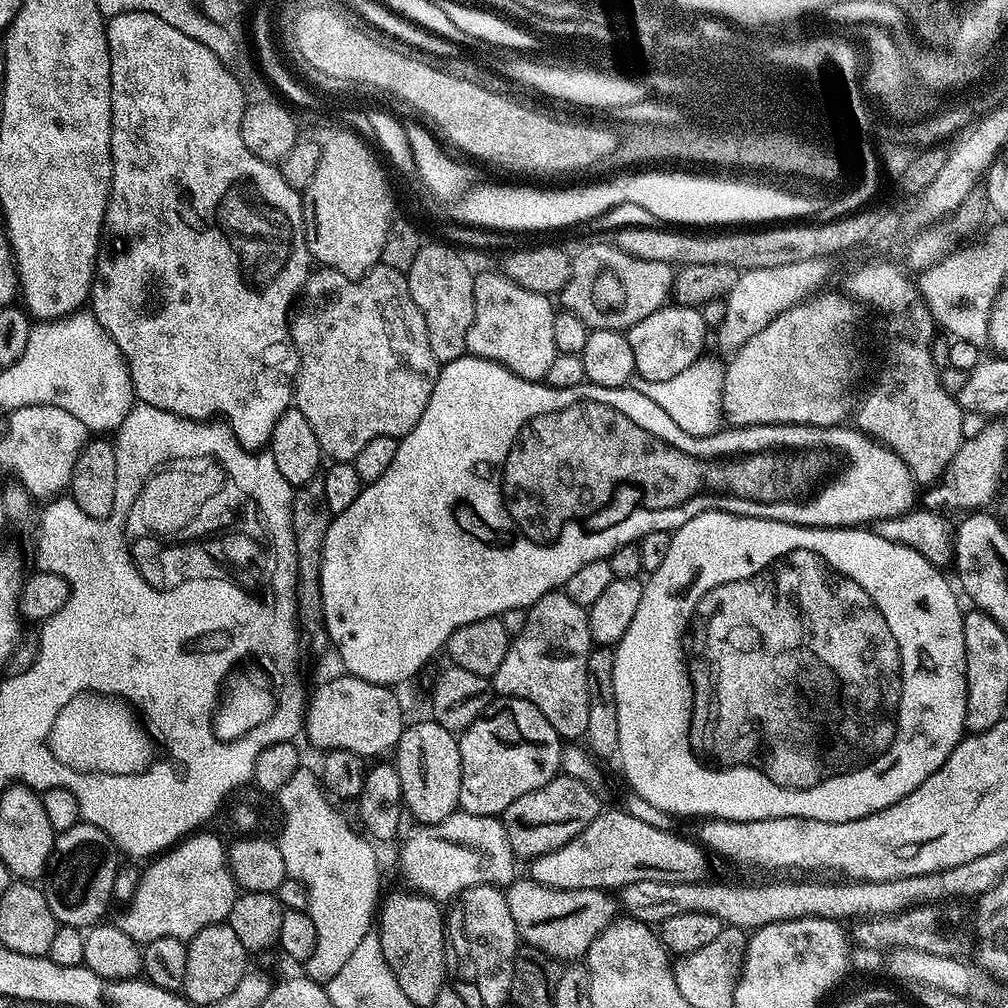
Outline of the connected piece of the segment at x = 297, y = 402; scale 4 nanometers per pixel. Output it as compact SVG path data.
M375 266L369 269L369 271L360 279L352 279L348 276L343 276L338 272L338 270L326 267L321 267L318 271L320 272L313 271L311 275L309 275L308 281L304 284L302 289L302 301L304 300L304 305L301 306L300 313L298 313L298 308L298 311L291 317L290 320L292 342L296 345L296 350L300 354L300 367L296 369L294 377L294 407L296 407L296 409L298 409L302 414L306 414L306 422L310 422L310 430L314 430L314 438L318 438L320 451L329 461L352 462L355 461L358 450L362 450L362 446L366 446L366 442L370 442L370 438L382 438L383 436L395 436L399 438L401 436L405 436L407 432L412 432L414 430L414 426L418 422L418 418L422 418L422 410L426 410L426 402L430 402L430 394L434 394L434 382L440 376L441 365L437 364L434 354L430 350L430 338L426 334L426 318L422 318L422 310L418 310L418 306L414 306L414 298L410 298L410 286L408 285L408 277L405 273L385 266Z

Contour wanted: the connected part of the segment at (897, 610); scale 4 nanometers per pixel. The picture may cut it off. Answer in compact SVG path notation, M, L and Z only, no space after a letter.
M703 512L690 522L686 522L681 528L672 532L670 551L662 566L654 570L643 581L642 602L638 602L638 610L634 610L634 619L630 622L630 630L615 645L614 651L614 698L618 710L618 742L620 751L618 761L624 767L624 776L628 779L631 791L637 796L646 798L658 810L666 810L677 818L683 816L704 816L700 818L715 818L717 820L765 820L766 818L782 818L783 816L797 816L798 818L814 818L818 822L850 822L854 818L866 818L886 806L894 806L906 794L910 794L934 770L950 758L950 754L956 745L964 739L966 729L966 650L964 649L964 612L948 585L945 573L936 568L918 550L910 550L910 546L898 546L898 542L886 542L874 530L864 526L854 528L803 528L801 524L787 524L777 520L763 520L753 516L735 516L729 512Z

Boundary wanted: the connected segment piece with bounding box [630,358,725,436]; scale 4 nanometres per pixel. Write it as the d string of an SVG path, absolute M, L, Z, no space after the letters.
M708 359L695 360L690 366L686 366L686 370L682 370L682 374L677 374L675 378L666 378L666 382L650 382L646 378L633 375L630 386L646 394L650 402L658 402L658 406L662 406L662 410L666 410L666 414L670 414L670 418L674 418L674 422L682 426L682 430L686 430L686 434L709 436L721 431L724 420L722 394L725 365Z

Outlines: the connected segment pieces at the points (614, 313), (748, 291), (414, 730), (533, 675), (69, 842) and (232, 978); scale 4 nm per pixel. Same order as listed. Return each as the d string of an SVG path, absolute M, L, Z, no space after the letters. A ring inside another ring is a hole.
M588 242L584 249L580 253L575 253L572 256L572 273L568 279L568 285L564 287L563 292L559 293L558 300L561 300L563 307L567 311L572 312L578 318L582 318L582 322L590 330L597 328L598 330L614 330L615 332L627 333L629 328L633 328L638 322L642 322L642 318L646 318L646 314L654 314L654 310L665 307L666 301L669 299L672 282L674 279L674 268L673 265L667 264L666 262L646 262L642 258L634 258L630 254L626 254L622 250L618 250L615 243L608 242L608 244L590 244L594 242Z
M827 259L807 260L790 262L790 266L770 266L770 270L741 271L738 282L734 282L734 290L730 290L724 300L726 318L714 336L714 340L720 343L721 350L735 354L747 340L758 334L758 330L766 330L766 326L770 326L778 314L817 295L828 280L828 264Z
M431 718L409 723L394 749L394 767L404 795L404 807L421 825L437 824L460 808L462 758L460 741Z
M563 590L547 592L528 609L522 634L511 637L502 666L490 677L493 693L534 702L560 737L568 742L579 741L590 722L586 662L593 647L586 609L570 602Z
M83 822L70 826L70 830L59 833L52 847L48 865L42 877L42 887L46 902L50 902L50 910L54 914L57 925L68 925L81 930L87 930L94 924L105 919L108 903L113 903L114 874L118 867L118 849L105 832L98 826Z
M227 922L206 926L197 936L187 941L186 982L182 995L189 1005L207 1006L210 1002L218 1002L218 998L226 998L238 982L242 982L245 972L249 971L250 954L238 942L238 934L230 930Z

